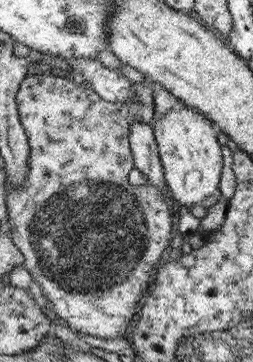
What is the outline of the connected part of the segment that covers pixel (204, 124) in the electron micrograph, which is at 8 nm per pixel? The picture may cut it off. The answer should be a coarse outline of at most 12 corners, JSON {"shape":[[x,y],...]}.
{"shape":[[186,106],[152,124],[164,180],[182,207],[218,192],[222,150]]}

